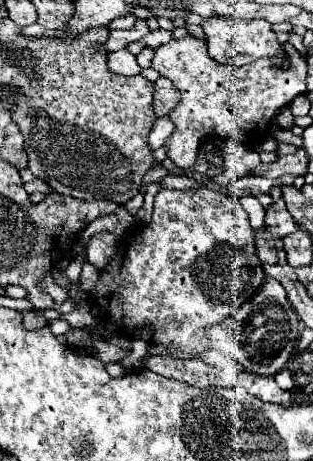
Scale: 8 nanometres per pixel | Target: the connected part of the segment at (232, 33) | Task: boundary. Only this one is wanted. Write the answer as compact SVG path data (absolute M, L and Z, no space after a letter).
M211 18L205 20L203 30L207 34L207 46L209 46L209 56L215 58L215 62L219 64L231 64L231 66L245 66L251 64L259 58L271 58L271 60L279 60L283 54L283 48L277 44L277 36L271 30L271 24L265 20L253 20L253 22L245 22L245 20L233 20L233 18Z

